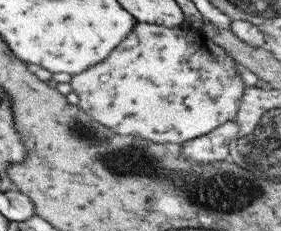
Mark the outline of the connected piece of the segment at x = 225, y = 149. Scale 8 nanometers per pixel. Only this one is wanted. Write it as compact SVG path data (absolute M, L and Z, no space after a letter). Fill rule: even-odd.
M234 121L226 122L203 136L182 143L182 157L191 162L218 162L230 153L231 139L239 132Z

